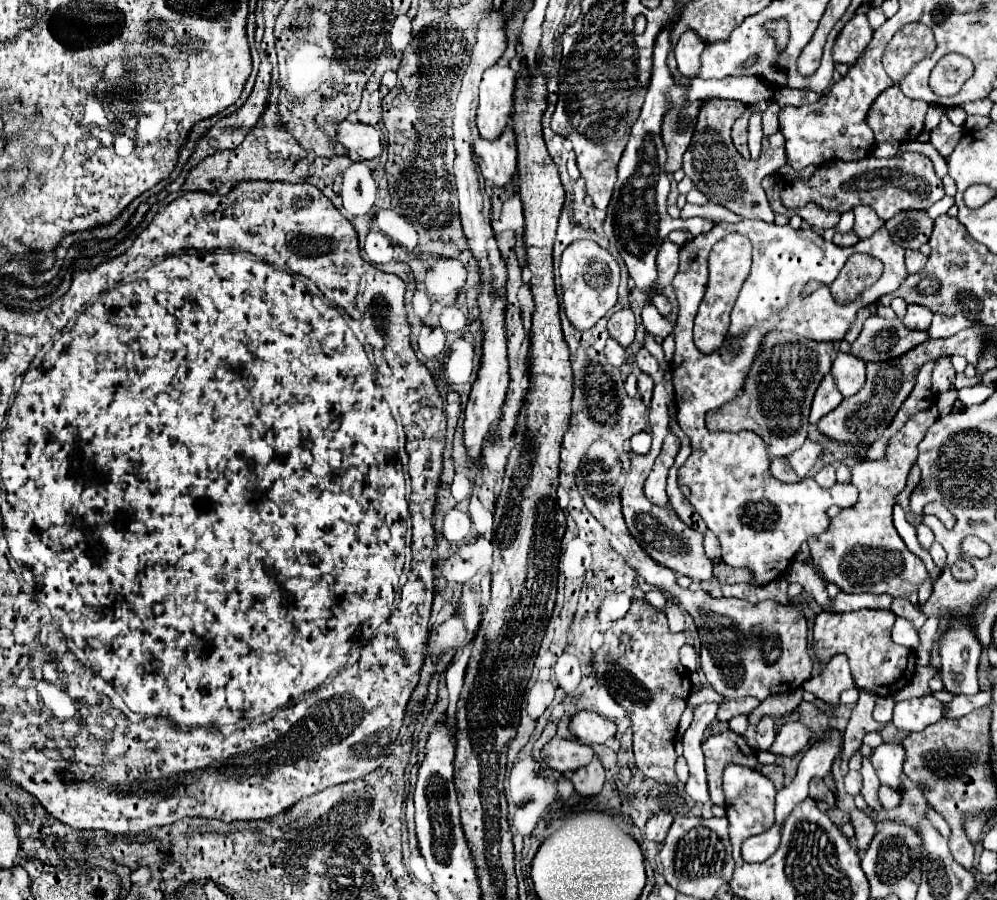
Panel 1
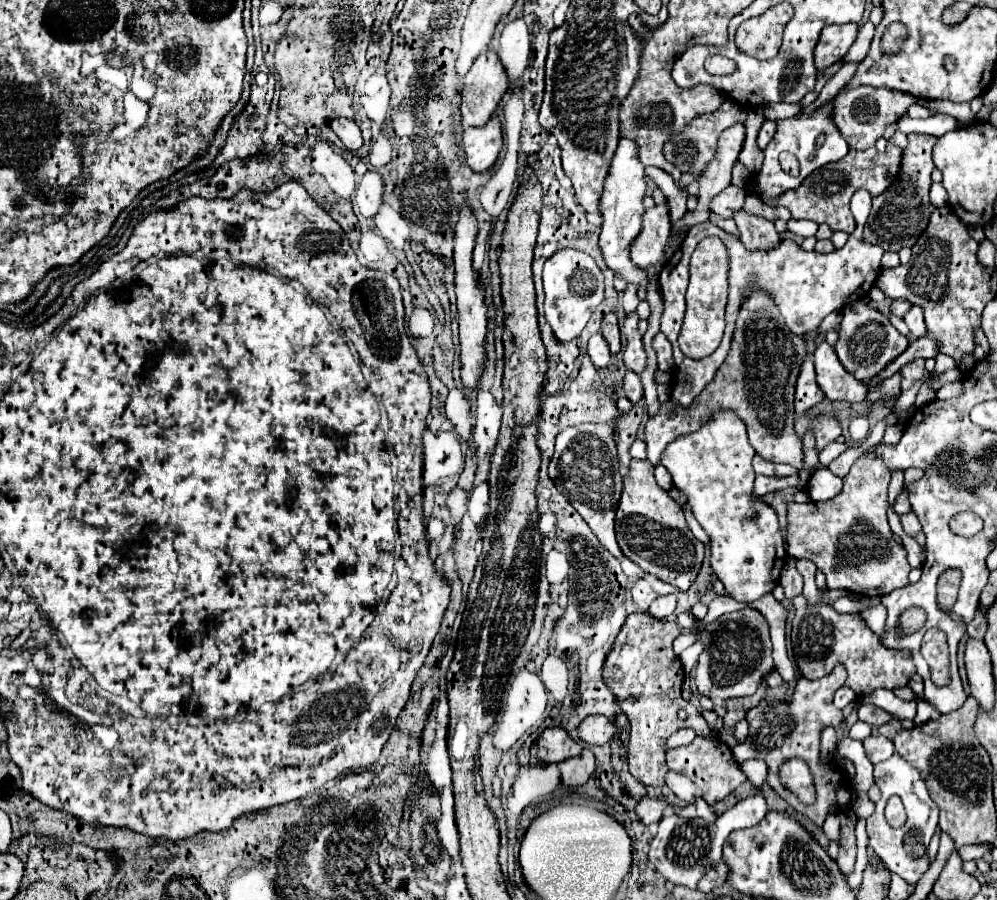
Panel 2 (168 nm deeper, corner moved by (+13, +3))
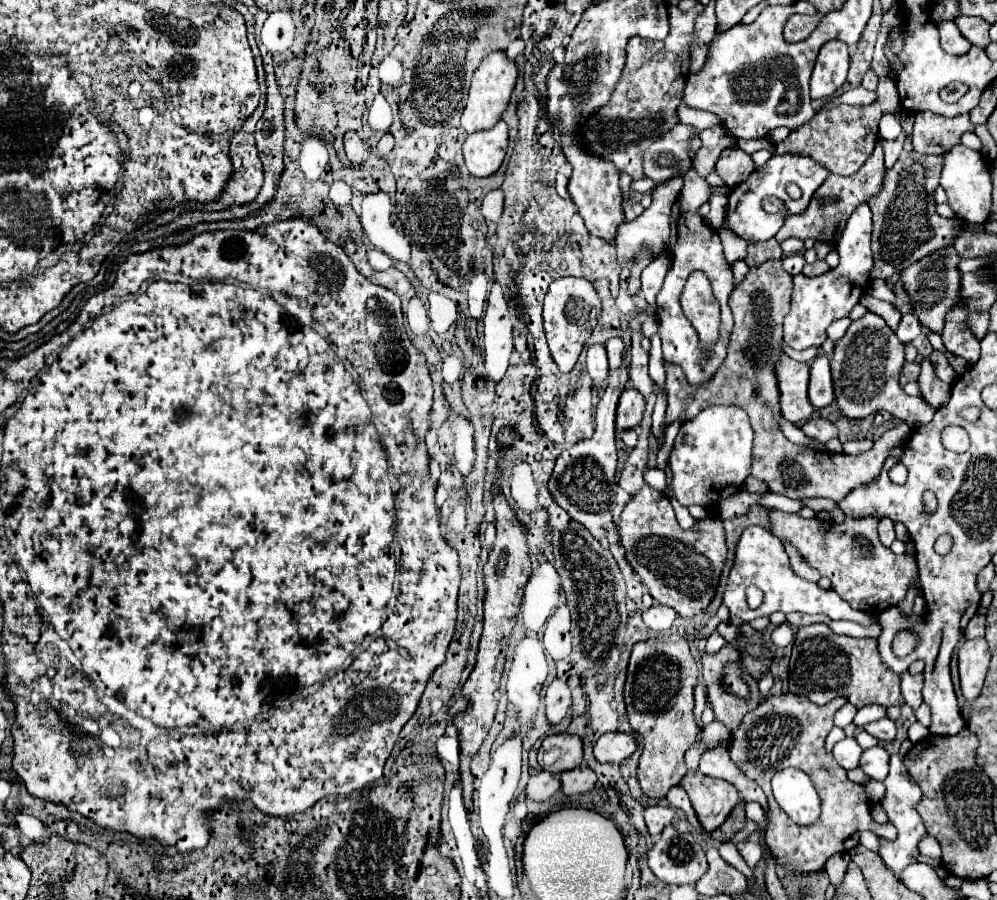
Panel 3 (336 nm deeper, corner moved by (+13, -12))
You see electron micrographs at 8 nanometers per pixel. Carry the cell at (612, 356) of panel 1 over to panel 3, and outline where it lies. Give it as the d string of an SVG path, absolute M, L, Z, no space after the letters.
M604 345L588 347L586 367L588 367L588 373L594 381L604 381L608 377L608 357L606 357L606 347Z

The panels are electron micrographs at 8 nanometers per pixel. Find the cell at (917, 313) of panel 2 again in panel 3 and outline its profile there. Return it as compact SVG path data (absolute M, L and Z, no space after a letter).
M914 313L902 315L902 321L900 321L898 329L896 329L898 339L904 341L904 343L910 343L910 341L914 341L920 333L922 333L922 325L920 325L918 317L916 317Z

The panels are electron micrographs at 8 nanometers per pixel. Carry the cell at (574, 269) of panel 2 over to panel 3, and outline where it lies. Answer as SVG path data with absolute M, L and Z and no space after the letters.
M562 277L550 285L544 299L544 331L554 363L562 373L572 371L572 367L576 365L584 341L592 335L598 317L600 317L600 299L586 279Z

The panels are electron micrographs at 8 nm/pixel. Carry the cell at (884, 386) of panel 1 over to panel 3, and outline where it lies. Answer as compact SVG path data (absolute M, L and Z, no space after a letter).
M928 359L922 361L922 375L920 375L920 387L922 387L922 397L928 405L932 405L934 409L942 407L950 398L950 385L942 383L936 375L934 375L934 367L930 365Z

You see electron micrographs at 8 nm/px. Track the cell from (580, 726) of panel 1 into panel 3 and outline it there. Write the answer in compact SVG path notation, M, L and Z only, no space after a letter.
M606 733L594 745L594 755L600 763L622 763L638 749L632 733Z

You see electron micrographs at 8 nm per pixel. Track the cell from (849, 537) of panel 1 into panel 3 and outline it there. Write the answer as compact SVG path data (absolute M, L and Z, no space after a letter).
M770 509L768 517L774 525L774 535L788 539L802 553L810 567L818 569L820 575L830 577L832 589L842 599L846 599L852 609L864 611L868 615L882 613L884 609L898 605L908 589L918 581L914 555L894 555L880 543L876 531L878 519L844 519L844 523L836 525L834 521L820 521L816 517L804 519L778 509Z

